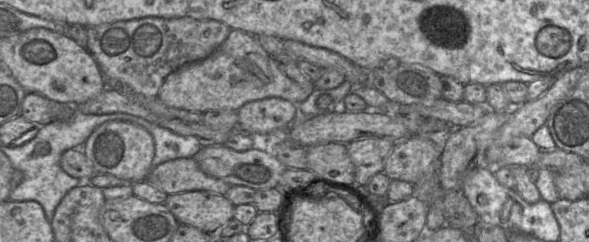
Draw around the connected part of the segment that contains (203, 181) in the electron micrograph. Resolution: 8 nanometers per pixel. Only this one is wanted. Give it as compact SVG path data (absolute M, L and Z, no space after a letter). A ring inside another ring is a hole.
M193 157L173 159L159 164L150 171L146 181L167 195L189 191L210 191L225 195L230 188L226 182L204 173Z

